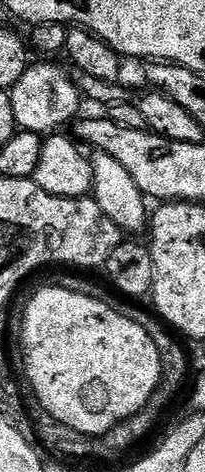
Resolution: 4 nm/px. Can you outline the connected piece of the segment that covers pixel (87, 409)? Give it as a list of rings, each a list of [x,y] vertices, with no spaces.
[[[47,285],[44,289],[37,290],[28,299],[27,310],[23,313],[23,357],[27,360],[25,380],[33,387],[35,397],[41,403],[41,407],[45,407],[45,411],[49,411],[49,415],[53,419],[73,427],[73,431],[84,433],[90,437],[100,437],[102,433],[109,432],[113,427],[117,427],[123,421],[128,421],[130,417],[137,415],[147,406],[149,399],[157,391],[159,382],[163,379],[161,355],[157,351],[157,343],[153,343],[153,339],[149,339],[149,331],[145,331],[145,327],[141,327],[141,323],[129,319],[118,308],[114,309],[113,306],[98,301],[99,299],[98,296],[90,293],[79,292],[75,287],[66,289],[63,285]]]

